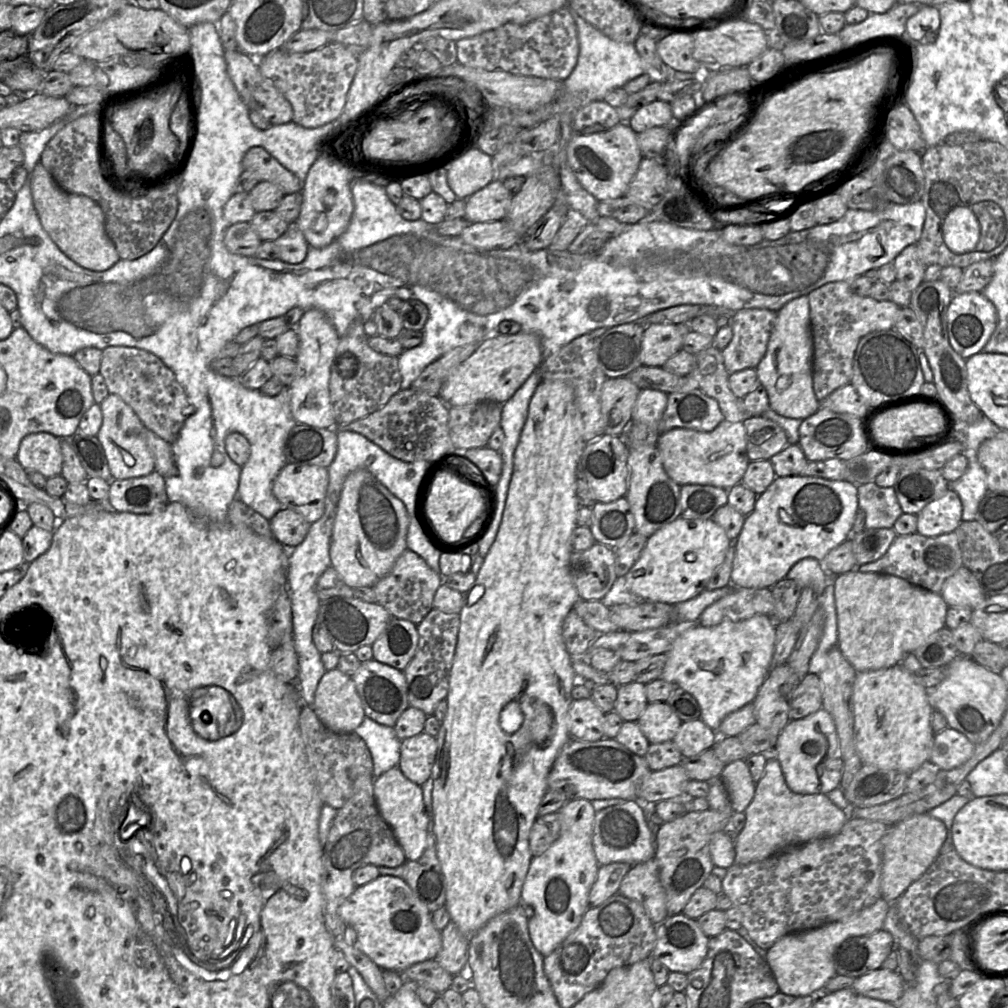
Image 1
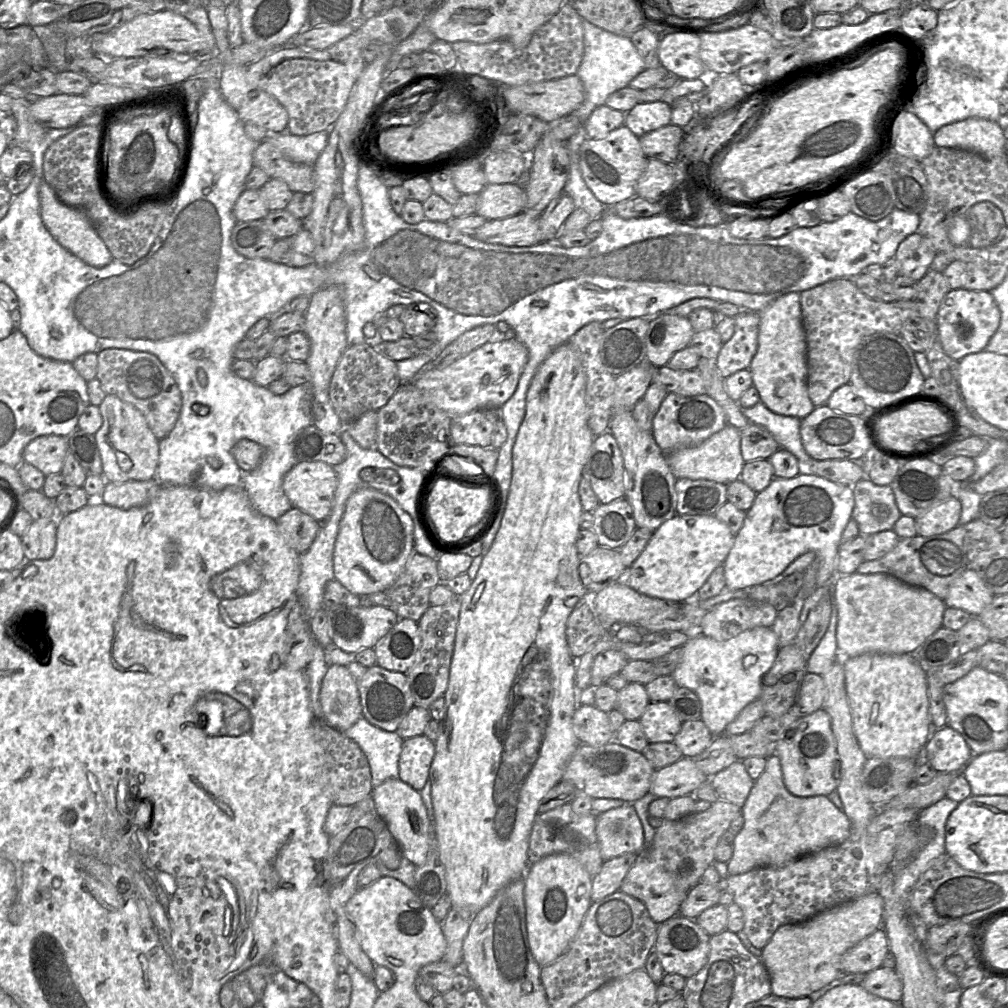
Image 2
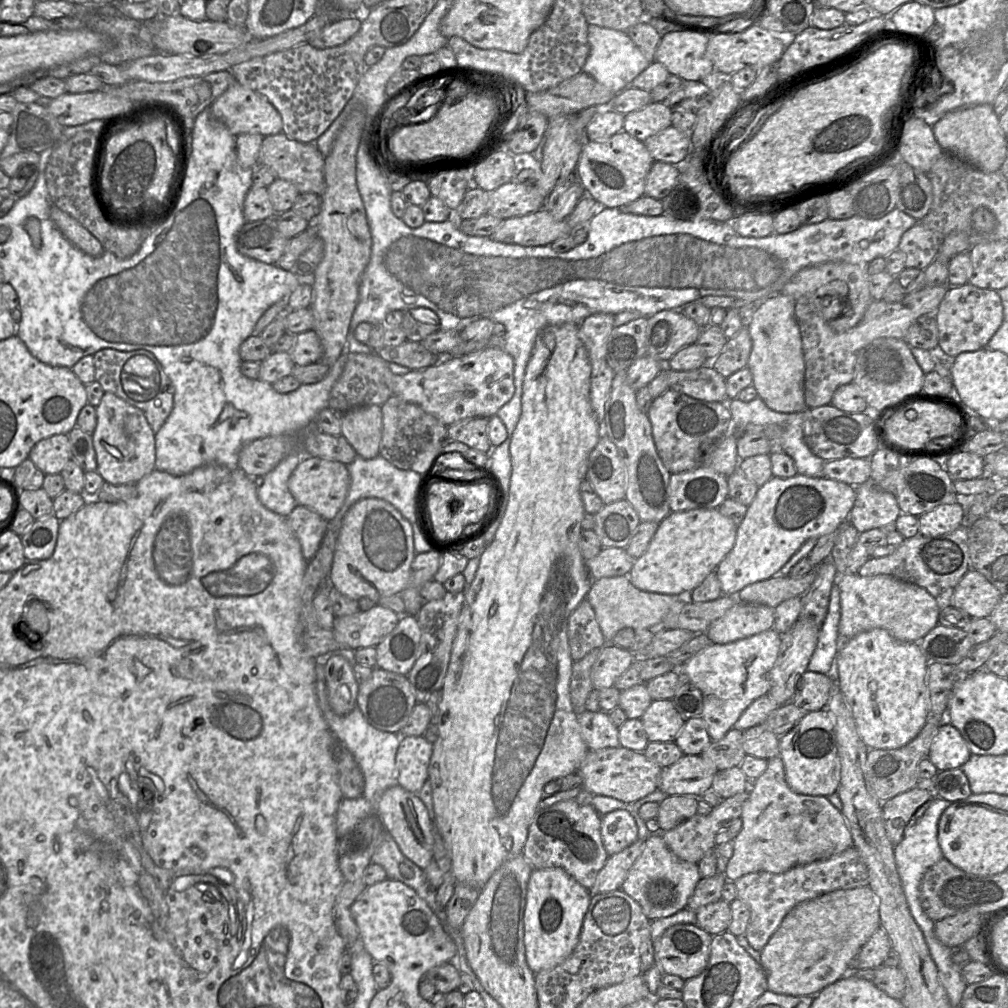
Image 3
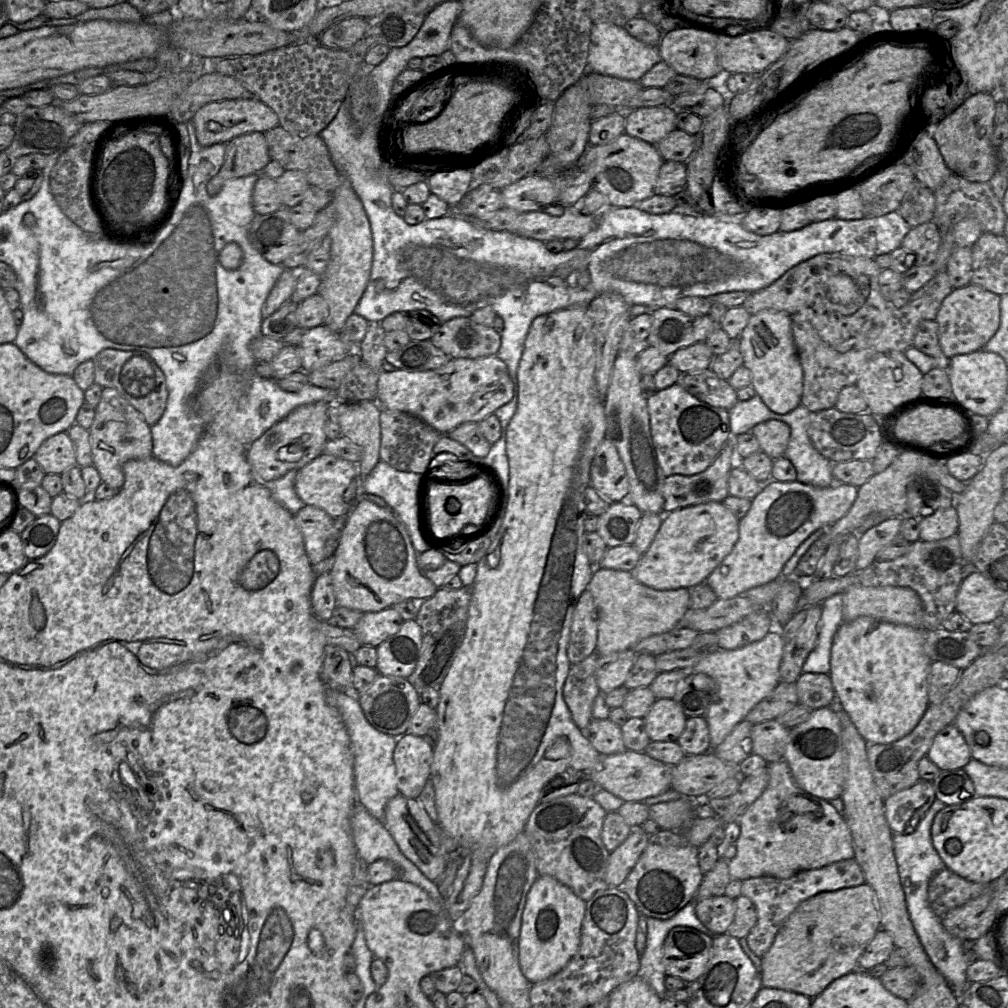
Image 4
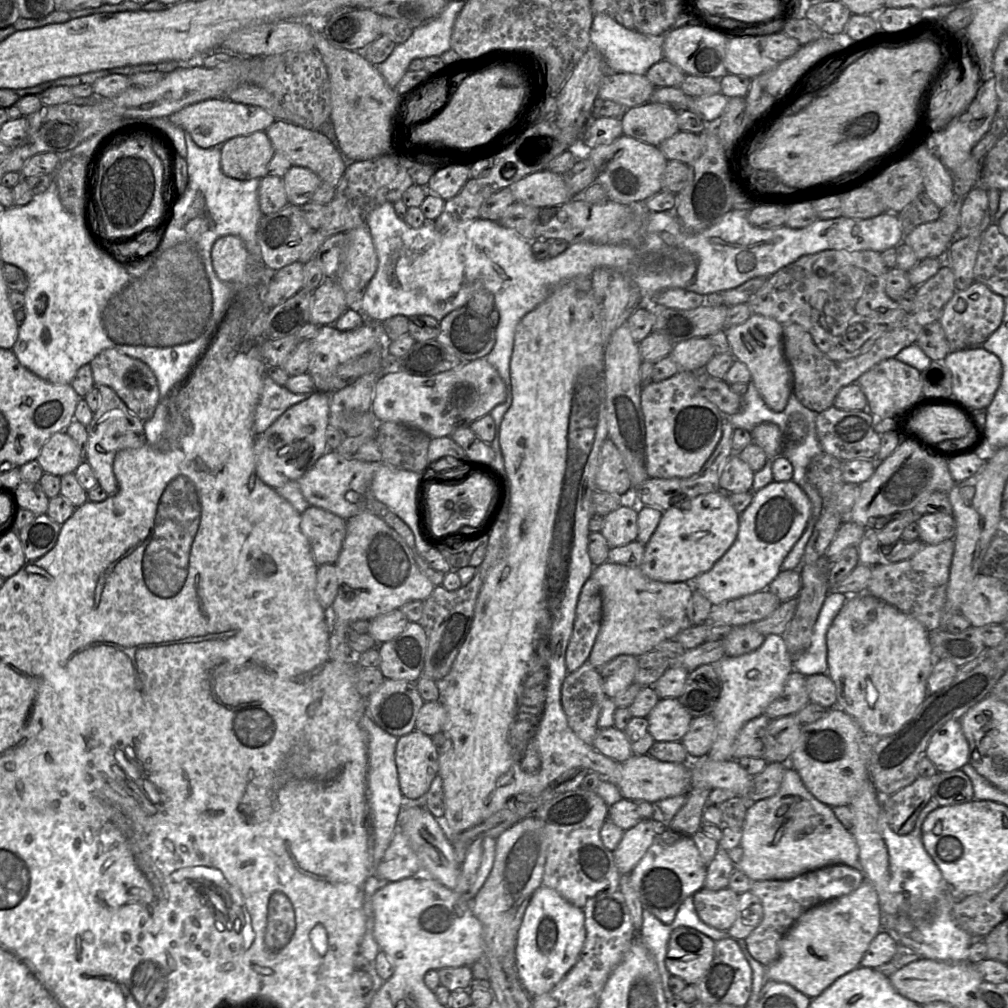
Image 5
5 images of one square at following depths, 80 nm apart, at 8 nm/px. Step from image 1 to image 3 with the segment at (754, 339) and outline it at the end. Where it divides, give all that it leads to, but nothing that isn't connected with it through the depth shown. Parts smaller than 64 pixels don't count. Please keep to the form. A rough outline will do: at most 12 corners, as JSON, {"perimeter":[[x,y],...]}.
{"perimeter":[[747,326],[709,364],[728,378],[745,368],[752,350]]}

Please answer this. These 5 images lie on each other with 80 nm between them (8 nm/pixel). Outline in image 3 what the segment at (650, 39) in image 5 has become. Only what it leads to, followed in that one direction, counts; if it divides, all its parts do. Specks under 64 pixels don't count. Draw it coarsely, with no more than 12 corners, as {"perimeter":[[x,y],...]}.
{"perimeter":[[588,26],[582,71],[614,93],[652,62],[623,31]]}

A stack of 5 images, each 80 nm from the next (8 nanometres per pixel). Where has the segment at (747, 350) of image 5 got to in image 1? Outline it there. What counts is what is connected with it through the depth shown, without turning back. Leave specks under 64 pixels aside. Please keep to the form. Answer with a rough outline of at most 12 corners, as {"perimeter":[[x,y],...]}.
{"perimeter":[[808,296],[776,312],[755,369],[770,409],[798,420],[813,391]]}

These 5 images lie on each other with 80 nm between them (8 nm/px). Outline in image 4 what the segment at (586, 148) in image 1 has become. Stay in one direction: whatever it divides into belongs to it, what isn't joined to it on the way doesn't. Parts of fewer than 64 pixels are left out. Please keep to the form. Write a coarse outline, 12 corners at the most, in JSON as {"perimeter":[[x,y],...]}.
{"perimeter":[[623,133],[587,145],[582,166],[610,206],[655,193],[664,159]]}

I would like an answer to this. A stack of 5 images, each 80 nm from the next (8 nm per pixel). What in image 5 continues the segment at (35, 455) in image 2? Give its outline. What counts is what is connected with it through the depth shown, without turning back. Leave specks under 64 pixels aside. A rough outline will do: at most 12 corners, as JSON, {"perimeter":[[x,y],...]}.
{"perimeter":[[60,431],[37,461],[44,473],[61,477],[81,463],[76,442]]}

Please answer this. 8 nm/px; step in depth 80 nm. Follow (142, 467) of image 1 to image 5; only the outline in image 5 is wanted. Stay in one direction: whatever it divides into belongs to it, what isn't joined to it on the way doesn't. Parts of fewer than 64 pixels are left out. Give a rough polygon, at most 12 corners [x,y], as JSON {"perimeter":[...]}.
{"perimeter":[[99,390],[85,461],[111,496],[116,453],[147,443],[144,422],[115,391]]}

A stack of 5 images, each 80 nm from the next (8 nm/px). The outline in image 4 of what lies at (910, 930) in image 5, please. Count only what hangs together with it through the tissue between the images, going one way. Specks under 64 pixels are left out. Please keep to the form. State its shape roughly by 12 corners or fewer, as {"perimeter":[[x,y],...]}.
{"perimeter":[[936,798],[913,833],[892,840],[910,919],[960,999],[970,984],[963,941],[928,899],[946,868],[933,846]]}

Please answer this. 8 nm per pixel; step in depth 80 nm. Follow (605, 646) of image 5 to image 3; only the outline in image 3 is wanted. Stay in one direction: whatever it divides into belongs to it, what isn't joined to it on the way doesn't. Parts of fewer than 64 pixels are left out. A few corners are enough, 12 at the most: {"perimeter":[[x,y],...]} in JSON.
{"perimeter":[[628,576],[593,581],[586,599],[605,642],[656,630],[687,596],[645,592]]}

